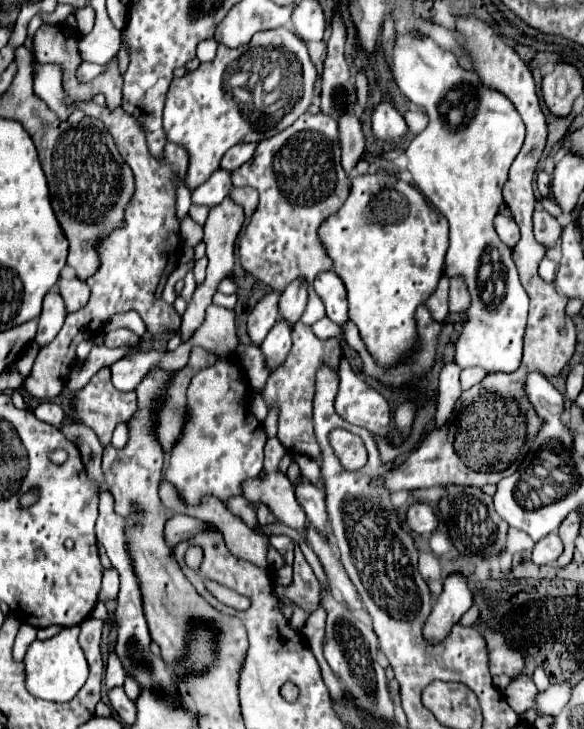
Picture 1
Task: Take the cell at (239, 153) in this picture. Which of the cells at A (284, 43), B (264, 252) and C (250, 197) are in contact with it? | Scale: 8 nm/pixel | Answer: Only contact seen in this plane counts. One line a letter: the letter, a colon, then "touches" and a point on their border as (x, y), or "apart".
A: touches (234, 145)
B: touches (246, 161)
C: apart

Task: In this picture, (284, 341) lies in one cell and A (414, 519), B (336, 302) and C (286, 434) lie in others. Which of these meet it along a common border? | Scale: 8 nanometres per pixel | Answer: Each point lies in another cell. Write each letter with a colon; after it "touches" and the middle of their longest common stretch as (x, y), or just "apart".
A: apart
B: apart
C: touches (289, 350)

